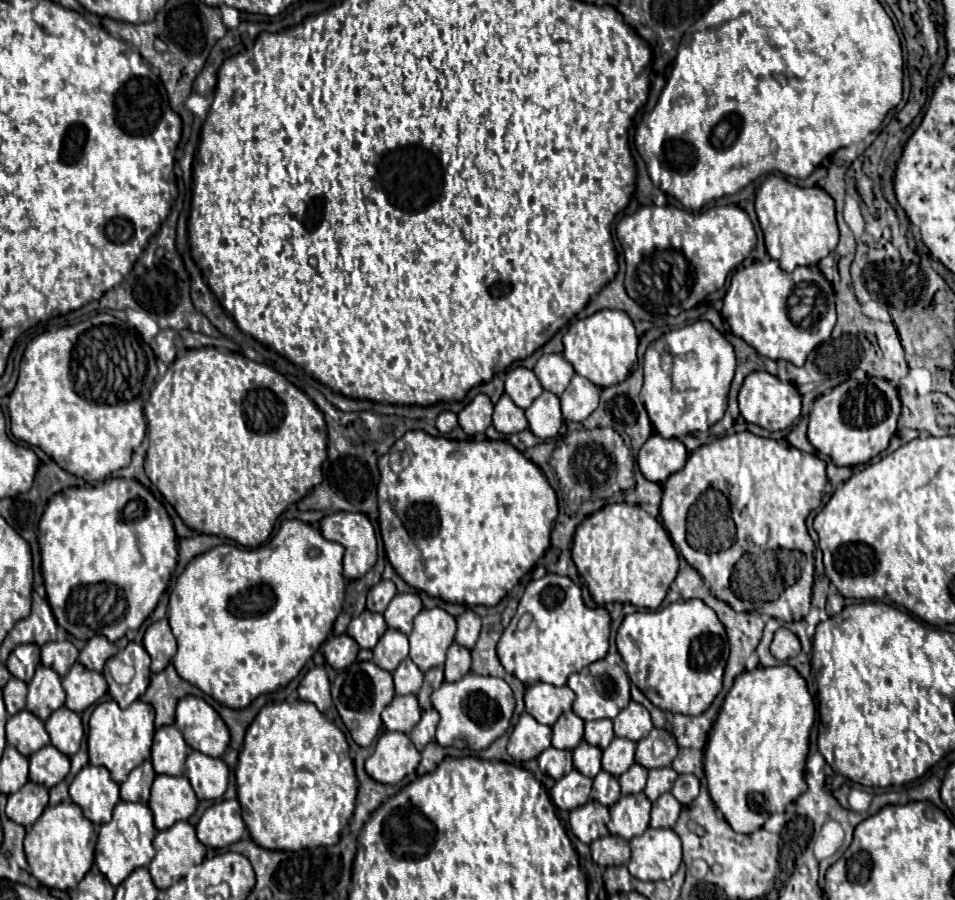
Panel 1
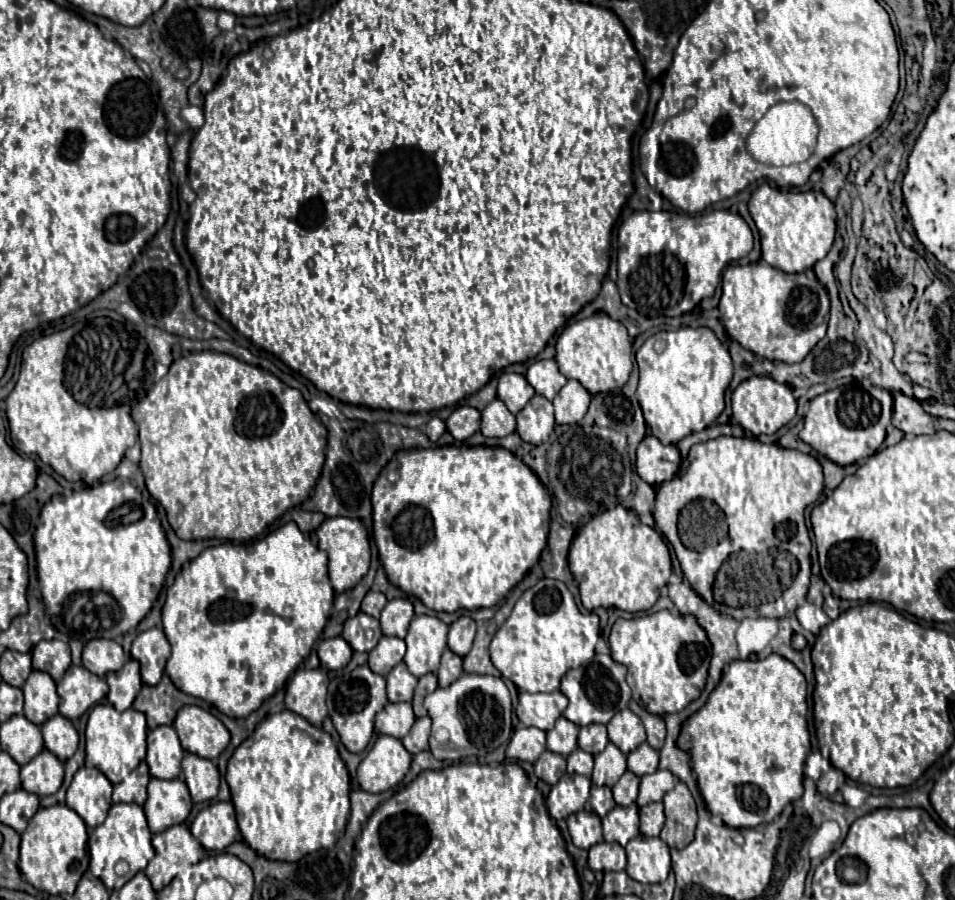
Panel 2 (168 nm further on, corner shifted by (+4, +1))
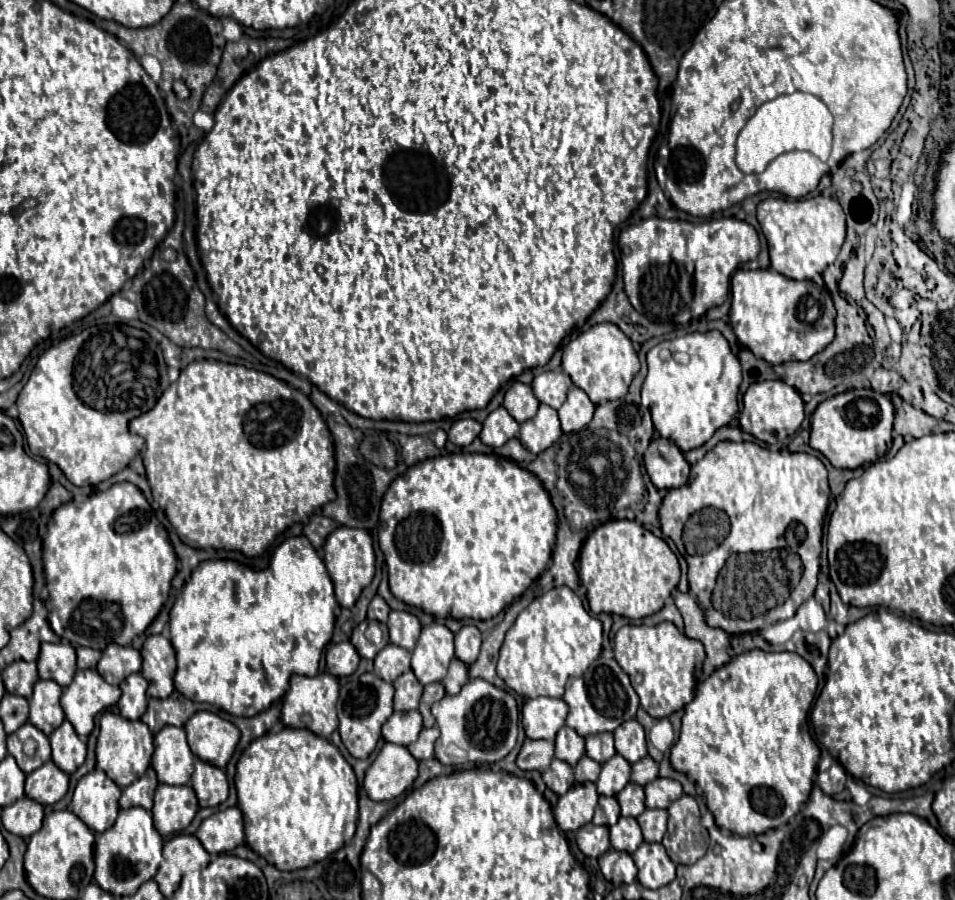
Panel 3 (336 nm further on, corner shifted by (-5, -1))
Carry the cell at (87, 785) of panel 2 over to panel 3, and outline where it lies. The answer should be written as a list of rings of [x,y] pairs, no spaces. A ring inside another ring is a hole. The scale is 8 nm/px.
[[[93,770],[83,776],[73,792],[71,812],[77,814],[93,832],[109,830],[119,814],[121,788],[103,772]]]

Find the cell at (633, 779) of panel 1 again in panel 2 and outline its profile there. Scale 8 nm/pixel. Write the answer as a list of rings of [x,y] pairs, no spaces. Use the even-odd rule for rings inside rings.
[[[626,770],[620,780],[614,784],[612,792],[614,792],[614,800],[618,806],[628,806],[628,804],[634,804],[636,802],[636,796],[638,796],[638,786],[640,786],[640,778]]]

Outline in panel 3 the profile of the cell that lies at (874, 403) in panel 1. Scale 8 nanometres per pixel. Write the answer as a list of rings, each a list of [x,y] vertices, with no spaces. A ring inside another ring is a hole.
[[[849,390],[827,398],[813,412],[811,448],[819,450],[835,468],[859,468],[885,456],[891,446],[893,404],[889,396],[875,390]]]

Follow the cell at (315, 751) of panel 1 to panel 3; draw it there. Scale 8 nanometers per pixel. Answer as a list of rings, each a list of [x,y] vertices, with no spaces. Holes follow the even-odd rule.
[[[283,728],[277,734],[263,734],[261,738],[253,740],[251,746],[241,754],[239,762],[237,762],[237,776],[235,776],[235,788],[237,788],[237,806],[243,812],[243,820],[245,820],[245,842],[247,846],[257,852],[259,856],[263,856],[269,864],[273,864],[279,870],[299,870],[299,868],[307,868],[313,866],[315,862],[325,860],[329,854],[337,852],[339,848],[349,843],[356,831],[356,823],[358,819],[358,789],[359,785],[353,768],[349,766],[349,762],[341,756],[339,748],[335,744],[331,744],[327,738],[321,738],[317,734],[313,734],[311,730],[299,730],[299,728]]]

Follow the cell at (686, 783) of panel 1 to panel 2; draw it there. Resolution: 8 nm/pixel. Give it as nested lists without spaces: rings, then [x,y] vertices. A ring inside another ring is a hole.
[[[676,782],[664,796],[664,812],[666,824],[660,838],[670,848],[684,848],[692,840],[696,828],[696,804],[684,782]]]

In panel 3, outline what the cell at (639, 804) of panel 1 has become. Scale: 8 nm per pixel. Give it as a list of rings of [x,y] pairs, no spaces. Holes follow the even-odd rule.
[[[619,818],[619,822],[611,828],[611,846],[619,852],[633,854],[637,846],[643,842],[641,828],[635,818]]]

